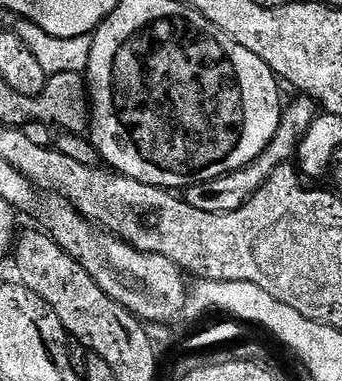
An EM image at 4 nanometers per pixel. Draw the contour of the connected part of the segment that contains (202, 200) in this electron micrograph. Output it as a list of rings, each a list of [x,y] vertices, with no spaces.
[[[304,95],[296,98],[298,101],[293,101],[284,106],[281,115],[281,125],[277,128],[276,135],[271,139],[271,143],[263,151],[263,155],[259,155],[250,165],[244,165],[242,169],[231,171],[227,175],[223,175],[219,179],[211,179],[203,183],[195,183],[184,190],[183,199],[191,207],[196,207],[198,211],[207,211],[207,215],[227,215],[231,211],[239,211],[239,207],[243,207],[250,199],[261,190],[267,181],[271,179],[271,175],[280,165],[287,165],[294,157],[297,156],[297,146],[300,145],[303,136],[303,130],[309,129],[311,123],[319,116],[319,106],[311,97]]]

